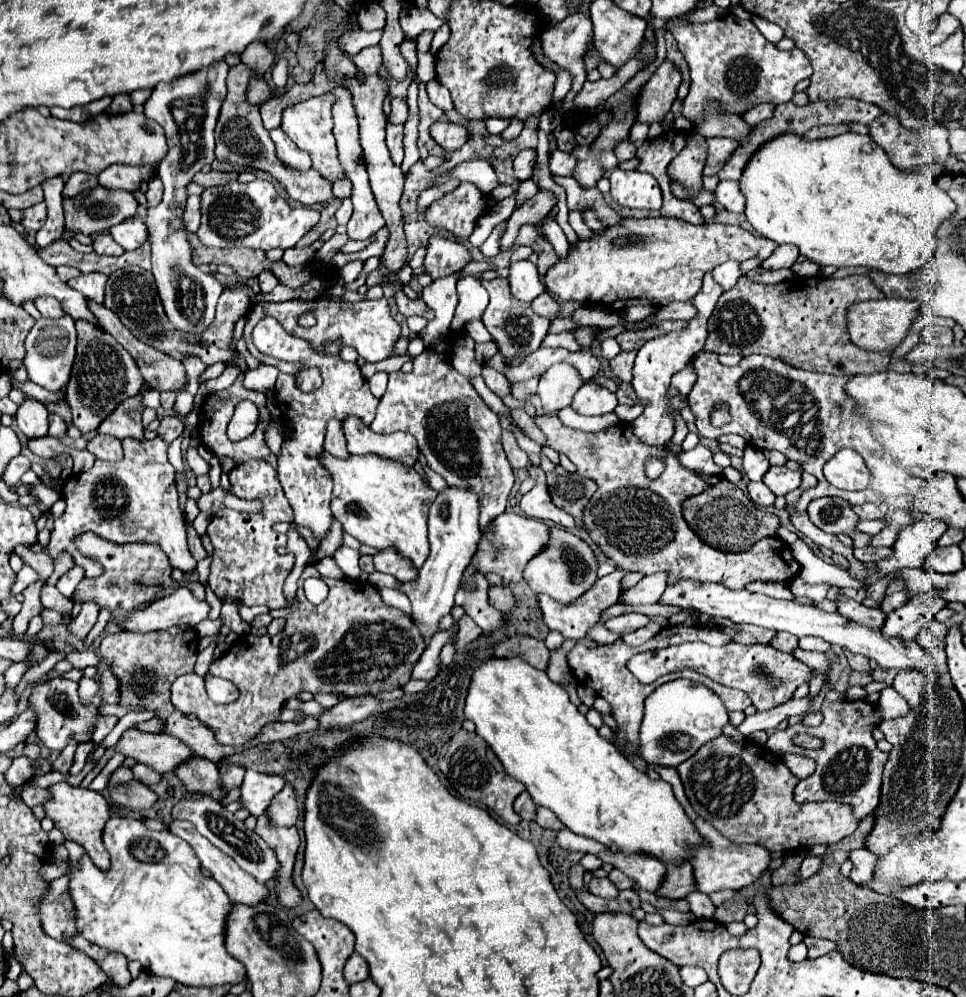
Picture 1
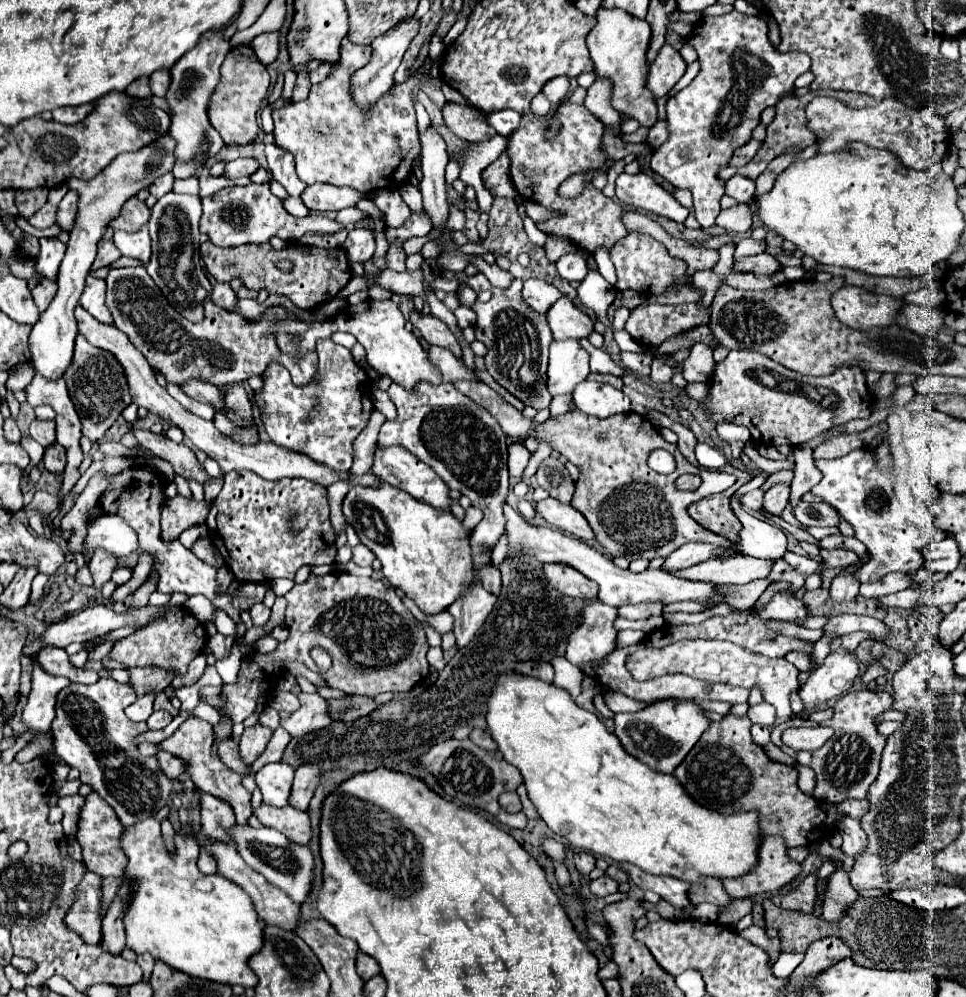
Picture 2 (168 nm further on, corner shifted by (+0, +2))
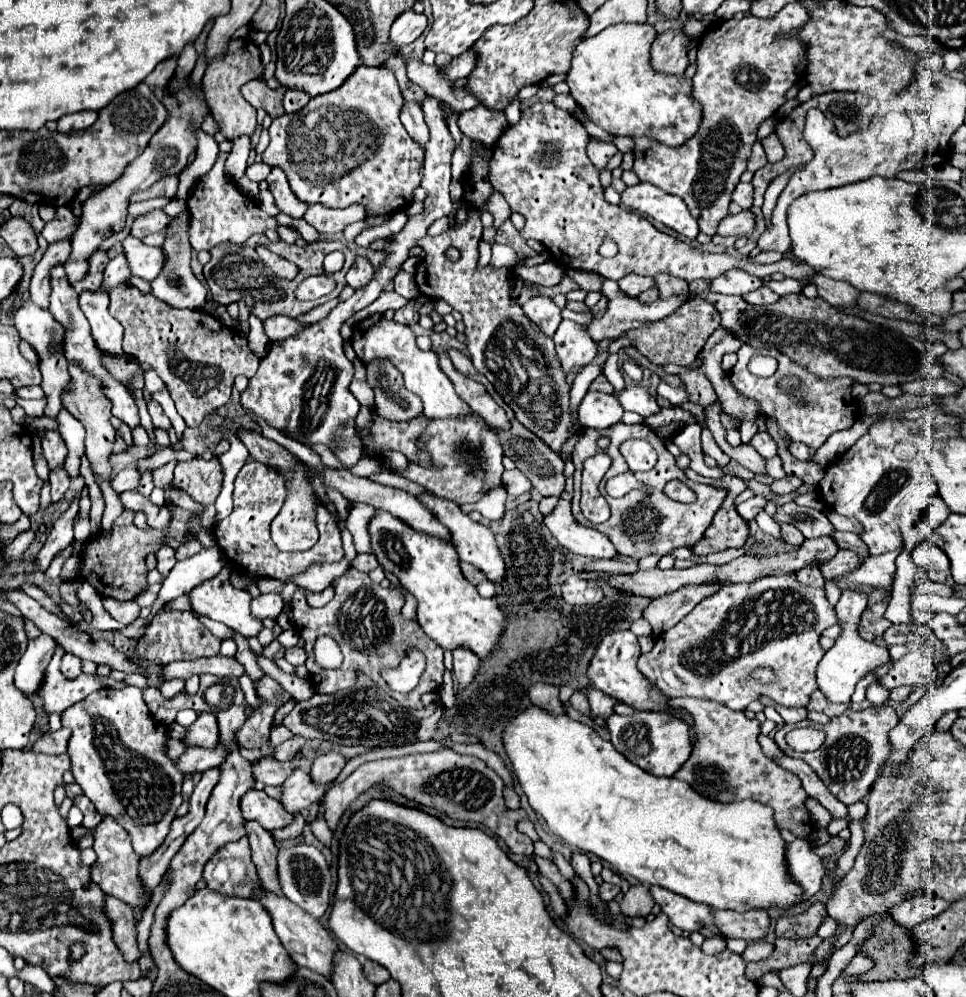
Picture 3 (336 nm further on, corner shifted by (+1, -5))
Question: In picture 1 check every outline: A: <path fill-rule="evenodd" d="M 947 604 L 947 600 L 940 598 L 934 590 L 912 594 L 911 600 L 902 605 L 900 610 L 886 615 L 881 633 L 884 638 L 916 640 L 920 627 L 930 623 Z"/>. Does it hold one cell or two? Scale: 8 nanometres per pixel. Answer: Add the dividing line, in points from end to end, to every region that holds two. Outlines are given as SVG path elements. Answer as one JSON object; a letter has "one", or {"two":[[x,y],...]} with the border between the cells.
{"A":"one"}

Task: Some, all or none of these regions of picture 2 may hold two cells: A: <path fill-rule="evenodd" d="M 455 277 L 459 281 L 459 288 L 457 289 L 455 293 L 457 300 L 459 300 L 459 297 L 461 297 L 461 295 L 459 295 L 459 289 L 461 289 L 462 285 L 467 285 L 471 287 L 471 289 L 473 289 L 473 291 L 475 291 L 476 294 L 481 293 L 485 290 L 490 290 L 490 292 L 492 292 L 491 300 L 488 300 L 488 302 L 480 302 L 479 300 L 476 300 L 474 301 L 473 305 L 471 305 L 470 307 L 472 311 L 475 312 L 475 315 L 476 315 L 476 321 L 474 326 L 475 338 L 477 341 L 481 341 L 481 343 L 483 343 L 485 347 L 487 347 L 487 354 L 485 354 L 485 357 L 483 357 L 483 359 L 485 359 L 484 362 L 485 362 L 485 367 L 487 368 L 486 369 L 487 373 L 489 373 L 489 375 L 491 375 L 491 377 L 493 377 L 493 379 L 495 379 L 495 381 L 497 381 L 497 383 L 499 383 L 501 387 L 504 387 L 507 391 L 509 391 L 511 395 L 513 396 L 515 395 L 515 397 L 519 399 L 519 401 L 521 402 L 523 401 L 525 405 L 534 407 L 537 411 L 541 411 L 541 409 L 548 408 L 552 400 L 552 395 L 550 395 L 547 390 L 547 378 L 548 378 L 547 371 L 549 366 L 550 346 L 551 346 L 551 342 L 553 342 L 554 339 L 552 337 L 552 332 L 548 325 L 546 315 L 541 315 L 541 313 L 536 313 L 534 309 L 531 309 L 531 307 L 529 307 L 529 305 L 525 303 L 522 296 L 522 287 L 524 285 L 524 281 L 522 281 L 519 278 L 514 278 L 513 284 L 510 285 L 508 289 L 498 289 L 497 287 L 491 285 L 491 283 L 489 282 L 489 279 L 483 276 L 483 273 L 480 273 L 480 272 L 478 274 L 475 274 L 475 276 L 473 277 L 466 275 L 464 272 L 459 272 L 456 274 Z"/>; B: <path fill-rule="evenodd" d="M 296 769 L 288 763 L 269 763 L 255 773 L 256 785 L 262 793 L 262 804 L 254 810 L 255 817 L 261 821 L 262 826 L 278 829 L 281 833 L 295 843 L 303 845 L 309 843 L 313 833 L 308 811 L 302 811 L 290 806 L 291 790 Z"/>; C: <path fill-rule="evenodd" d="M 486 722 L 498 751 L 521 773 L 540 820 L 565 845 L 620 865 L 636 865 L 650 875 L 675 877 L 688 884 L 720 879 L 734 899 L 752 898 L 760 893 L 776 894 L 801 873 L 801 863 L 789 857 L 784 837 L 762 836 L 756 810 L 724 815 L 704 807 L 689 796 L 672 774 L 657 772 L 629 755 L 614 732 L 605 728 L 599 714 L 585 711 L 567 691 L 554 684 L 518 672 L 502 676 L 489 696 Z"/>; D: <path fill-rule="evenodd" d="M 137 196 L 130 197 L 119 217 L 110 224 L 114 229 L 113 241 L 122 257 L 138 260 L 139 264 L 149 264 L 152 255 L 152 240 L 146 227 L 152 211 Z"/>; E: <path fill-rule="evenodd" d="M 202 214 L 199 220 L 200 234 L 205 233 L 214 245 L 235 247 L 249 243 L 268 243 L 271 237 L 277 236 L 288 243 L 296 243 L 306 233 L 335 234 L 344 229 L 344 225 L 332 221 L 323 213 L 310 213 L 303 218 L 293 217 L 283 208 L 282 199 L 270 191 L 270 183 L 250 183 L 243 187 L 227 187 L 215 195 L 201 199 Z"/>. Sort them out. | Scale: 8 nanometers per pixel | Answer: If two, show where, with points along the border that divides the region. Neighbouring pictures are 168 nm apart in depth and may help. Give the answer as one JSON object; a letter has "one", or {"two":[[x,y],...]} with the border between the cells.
{"A":"one","B":{"two":[[262,803],[275,806],[289,806]]},"C":{"two":[[764,836],[758,847],[755,867],[743,876],[722,880]]},"D":{"two":[[145,226],[143,225],[135,232],[121,229],[115,230]]},"E":"one"}

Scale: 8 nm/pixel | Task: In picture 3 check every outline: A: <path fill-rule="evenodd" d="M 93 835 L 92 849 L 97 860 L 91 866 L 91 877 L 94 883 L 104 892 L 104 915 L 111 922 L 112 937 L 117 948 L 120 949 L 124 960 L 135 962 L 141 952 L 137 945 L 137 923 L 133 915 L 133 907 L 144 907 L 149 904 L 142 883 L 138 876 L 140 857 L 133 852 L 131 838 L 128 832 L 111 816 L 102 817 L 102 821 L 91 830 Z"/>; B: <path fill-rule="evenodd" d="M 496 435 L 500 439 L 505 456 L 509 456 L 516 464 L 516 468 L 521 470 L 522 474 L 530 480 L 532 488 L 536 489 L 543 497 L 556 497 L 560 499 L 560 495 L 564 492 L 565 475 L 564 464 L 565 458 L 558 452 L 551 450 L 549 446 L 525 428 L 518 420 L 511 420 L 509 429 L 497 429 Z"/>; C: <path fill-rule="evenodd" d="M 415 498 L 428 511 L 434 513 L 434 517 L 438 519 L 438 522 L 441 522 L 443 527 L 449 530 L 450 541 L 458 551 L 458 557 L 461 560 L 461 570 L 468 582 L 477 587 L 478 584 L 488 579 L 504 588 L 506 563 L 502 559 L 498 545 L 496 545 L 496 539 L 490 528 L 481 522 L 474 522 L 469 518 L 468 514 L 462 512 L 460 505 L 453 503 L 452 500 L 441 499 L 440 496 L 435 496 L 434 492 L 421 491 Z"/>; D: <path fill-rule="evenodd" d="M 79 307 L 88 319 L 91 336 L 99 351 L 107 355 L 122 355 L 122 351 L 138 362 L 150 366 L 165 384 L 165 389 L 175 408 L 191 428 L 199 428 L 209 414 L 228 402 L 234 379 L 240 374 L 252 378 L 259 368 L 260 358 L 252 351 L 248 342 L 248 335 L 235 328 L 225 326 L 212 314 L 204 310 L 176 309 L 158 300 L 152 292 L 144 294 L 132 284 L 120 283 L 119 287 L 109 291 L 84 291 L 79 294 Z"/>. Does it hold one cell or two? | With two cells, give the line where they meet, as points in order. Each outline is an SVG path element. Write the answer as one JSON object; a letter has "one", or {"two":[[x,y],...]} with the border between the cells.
{"A":{"two":[[104,895],[114,895],[132,907]]},"B":"one","C":{"two":[[461,562],[465,561],[473,564],[487,578]]},"D":{"two":[[108,293],[107,309],[122,327],[121,346],[123,350]]}}

